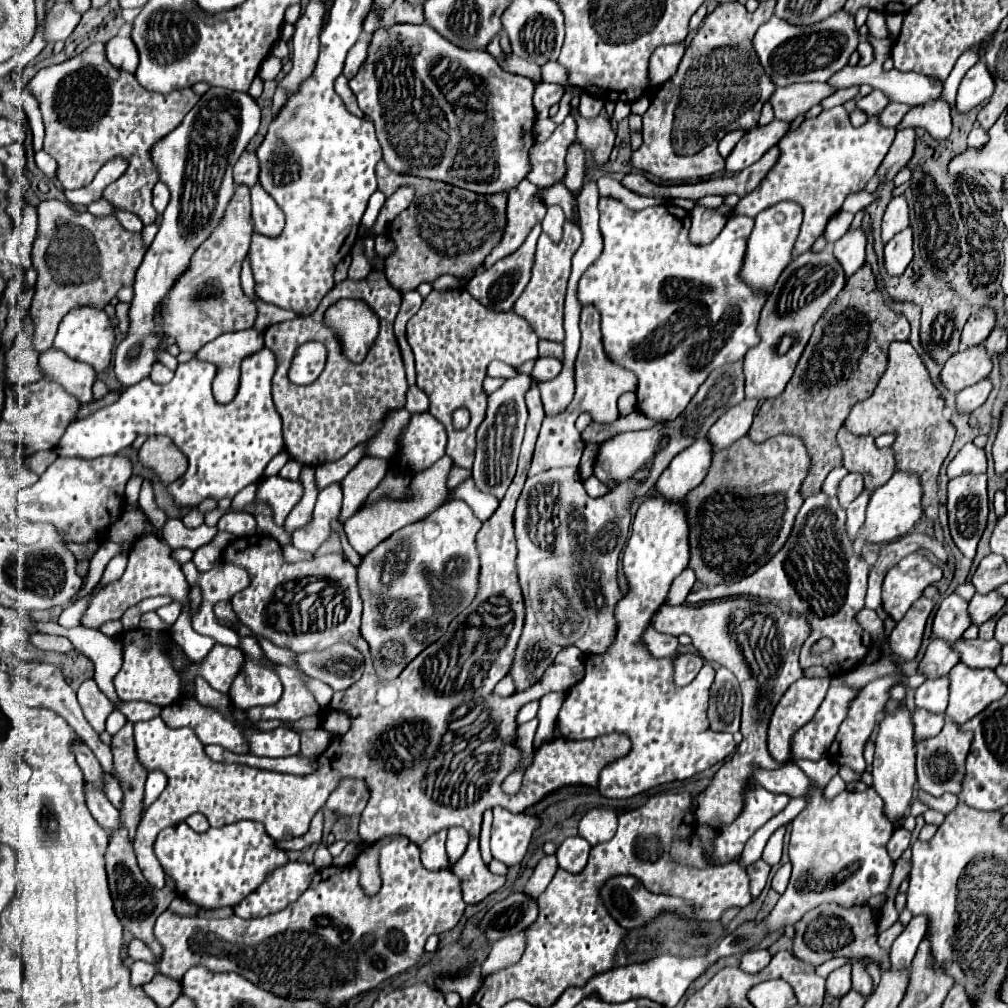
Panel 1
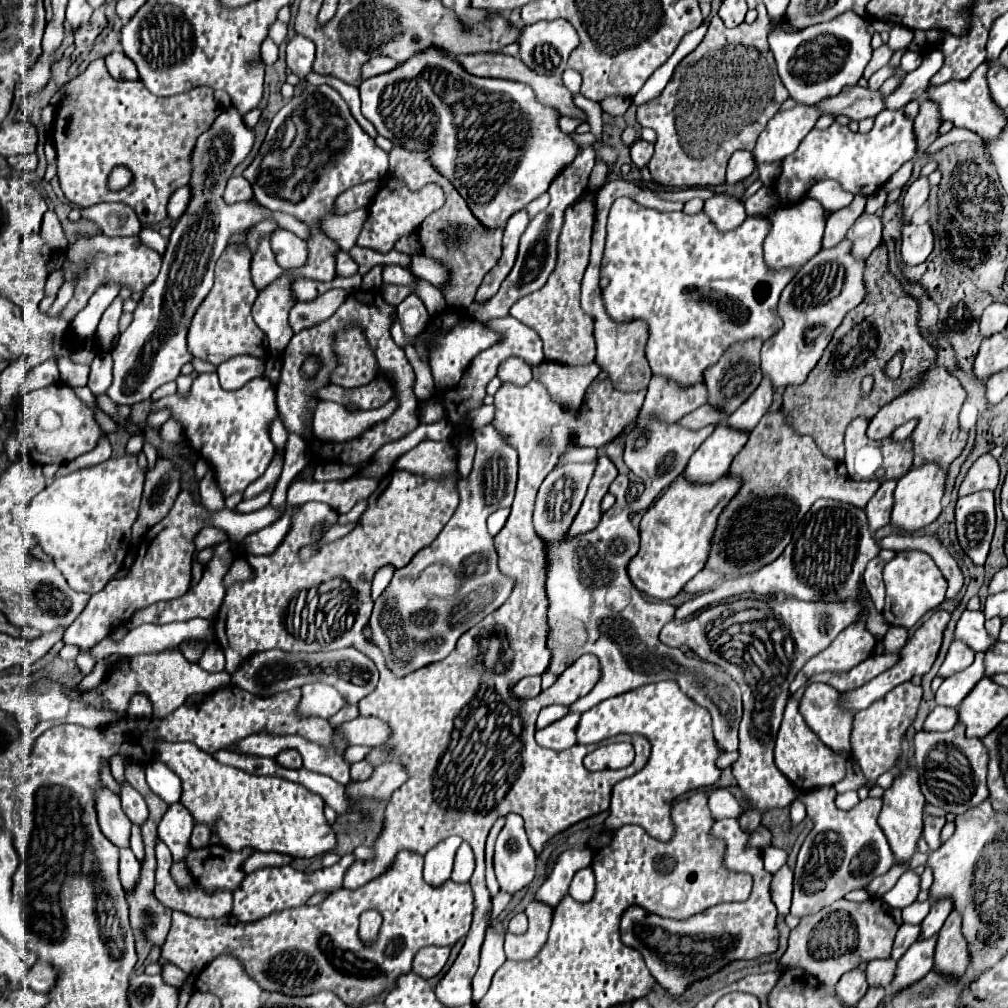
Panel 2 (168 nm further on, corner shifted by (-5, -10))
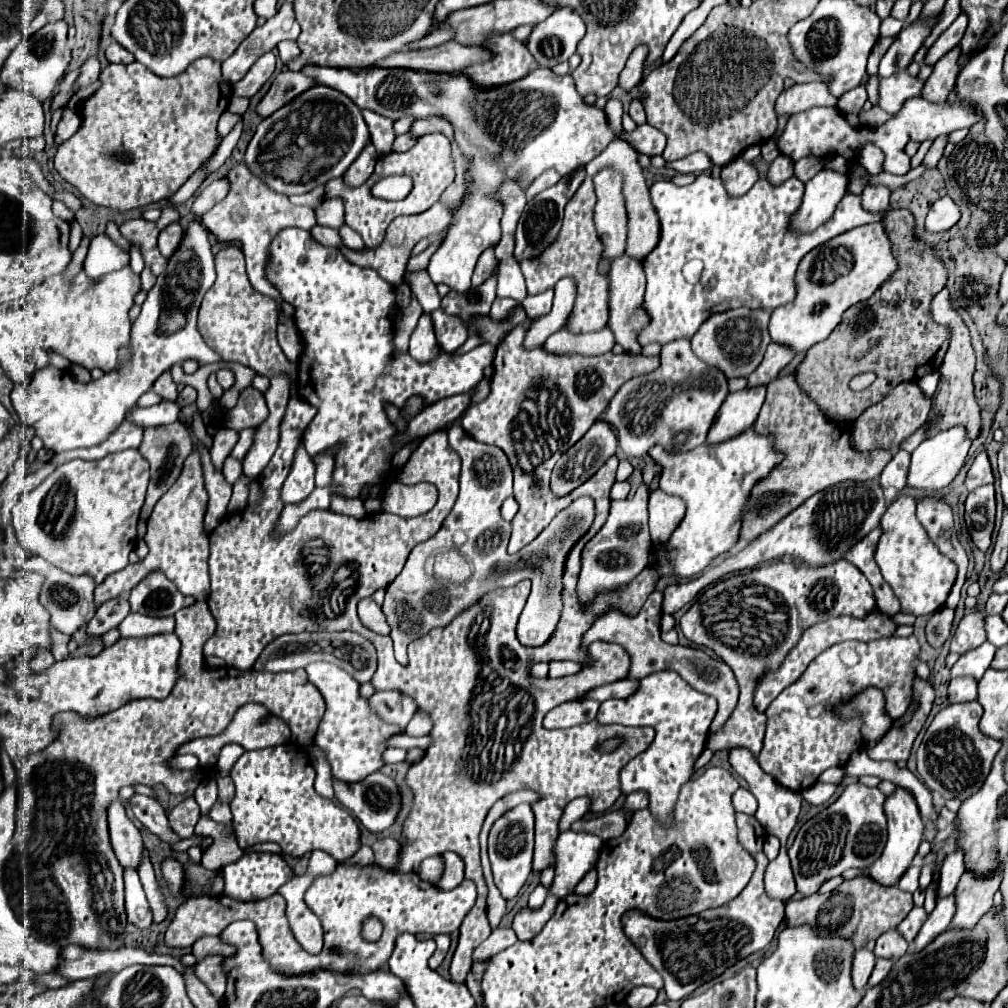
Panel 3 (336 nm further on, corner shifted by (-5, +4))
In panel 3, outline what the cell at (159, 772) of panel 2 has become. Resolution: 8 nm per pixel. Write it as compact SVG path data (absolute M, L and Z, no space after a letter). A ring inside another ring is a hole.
M174 755L170 759L172 771L184 771L184 769L198 769L198 757L194 755Z

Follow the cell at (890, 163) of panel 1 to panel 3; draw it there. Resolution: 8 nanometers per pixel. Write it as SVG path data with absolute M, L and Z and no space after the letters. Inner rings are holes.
M954 47L950 53L946 53L932 69L932 75L926 79L922 87L922 97L930 103L944 103L948 93L954 89L954 77L958 75L958 55L960 47Z

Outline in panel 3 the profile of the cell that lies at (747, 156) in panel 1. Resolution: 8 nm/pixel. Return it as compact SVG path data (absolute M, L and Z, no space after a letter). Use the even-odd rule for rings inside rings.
M802 83L802 85L792 85L790 89L784 89L780 97L776 99L774 111L776 115L796 115L812 107L830 107L836 105L836 97L830 95L824 83Z

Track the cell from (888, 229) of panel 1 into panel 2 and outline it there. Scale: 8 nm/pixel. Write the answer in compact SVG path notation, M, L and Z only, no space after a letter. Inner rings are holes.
M918 177L918 179L914 179L910 183L910 187L906 189L906 193L902 197L906 219L910 219L912 213L918 211L926 203L928 193L930 193L930 181L928 181L928 177Z

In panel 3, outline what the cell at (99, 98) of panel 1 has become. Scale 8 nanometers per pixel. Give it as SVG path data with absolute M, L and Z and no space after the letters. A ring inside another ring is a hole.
M202 57L194 61L186 73L172 77L170 81L154 77L154 73L144 65L138 65L138 61L130 65L110 63L102 69L100 83L100 89L78 105L82 123L78 131L58 147L54 157L56 171L94 205L126 211L166 201L186 183L202 161L216 151L216 145L220 143L216 125L230 103L230 83L222 81L220 63ZM116 153L126 155L128 161L120 161Z

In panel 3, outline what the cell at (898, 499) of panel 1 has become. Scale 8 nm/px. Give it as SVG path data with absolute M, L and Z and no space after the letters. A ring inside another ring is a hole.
M962 425L942 431L936 437L930 437L918 445L918 449L912 453L908 477L906 477L906 487L924 491L924 493L940 493L944 491L952 479L956 477L958 469L964 465L966 453L970 449L970 439L966 439L965 429Z

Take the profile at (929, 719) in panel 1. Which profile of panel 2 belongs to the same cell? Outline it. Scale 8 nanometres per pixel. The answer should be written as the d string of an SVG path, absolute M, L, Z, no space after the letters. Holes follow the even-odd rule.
M938 705L926 719L926 731L950 731L958 723L958 709Z

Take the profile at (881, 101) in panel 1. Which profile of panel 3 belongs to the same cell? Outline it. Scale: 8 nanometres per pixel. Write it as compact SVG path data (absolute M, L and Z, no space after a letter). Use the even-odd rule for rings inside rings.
M958 15L958 19L936 39L936 43L928 49L928 53L926 53L926 57L924 57L924 63L926 65L934 65L934 63L938 63L938 59L942 59L948 51L952 51L958 43L960 43L960 39L962 39L962 33L966 31L966 25L968 25L968 21L966 21L966 15Z

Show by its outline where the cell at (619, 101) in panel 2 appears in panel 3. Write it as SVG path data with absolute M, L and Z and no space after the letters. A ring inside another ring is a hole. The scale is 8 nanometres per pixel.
M646 47L634 49L634 53L630 55L626 67L622 69L622 73L618 77L618 87L622 87L624 91L630 91L640 83L640 79L644 75L644 69L642 69L644 59L646 59Z

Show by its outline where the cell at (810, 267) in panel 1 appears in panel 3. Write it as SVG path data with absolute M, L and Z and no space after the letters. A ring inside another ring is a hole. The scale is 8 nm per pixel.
M868 223L868 225L862 225L862 227L850 229L842 235L838 235L838 237L818 245L816 249L806 253L804 259L798 265L796 277L794 277L794 281L796 281L794 301L790 305L784 305L782 309L776 309L770 317L768 331L770 331L772 341L778 343L778 345L794 349L794 353L808 351L810 347L824 341L834 331L834 327L842 319L842 313L848 307L856 305L858 301L868 299L890 277L890 273L894 273L894 269L896 269L896 261L890 253L890 241L888 241L888 235L886 235L886 231L882 229L880 223Z

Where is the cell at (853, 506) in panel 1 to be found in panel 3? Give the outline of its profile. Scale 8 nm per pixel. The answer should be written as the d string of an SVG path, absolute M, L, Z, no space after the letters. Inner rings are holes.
M900 449L892 457L892 461L884 467L878 483L880 483L882 491L886 493L888 501L896 499L902 493L902 489L906 485L906 469L908 469L908 465L910 465L910 453L906 453L906 451Z

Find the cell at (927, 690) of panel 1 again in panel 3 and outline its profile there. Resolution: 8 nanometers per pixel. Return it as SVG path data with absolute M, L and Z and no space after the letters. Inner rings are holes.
M986 641L980 647L976 647L974 651L964 653L956 661L956 665L950 669L950 675L952 677L974 677L978 681L984 675L984 671L988 669L994 653L996 653L996 647Z

